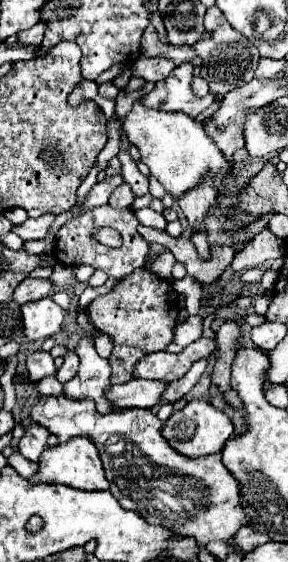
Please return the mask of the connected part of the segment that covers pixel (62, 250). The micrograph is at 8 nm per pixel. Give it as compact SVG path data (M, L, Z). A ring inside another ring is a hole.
M110 205L90 209L84 215L74 217L74 221L68 221L58 231L56 247L54 247L54 255L58 257L60 263L64 263L64 265L86 263L86 265L92 265L94 269L102 269L108 277L114 277L114 279L122 279L122 277L130 275L132 271L144 267L144 263L148 259L148 251L150 251L150 245L138 233L138 219L136 219L134 211L132 209L114 209ZM102 227L112 227L122 235L122 247L120 249L110 249L110 247L104 247L98 241L94 241L96 231Z

